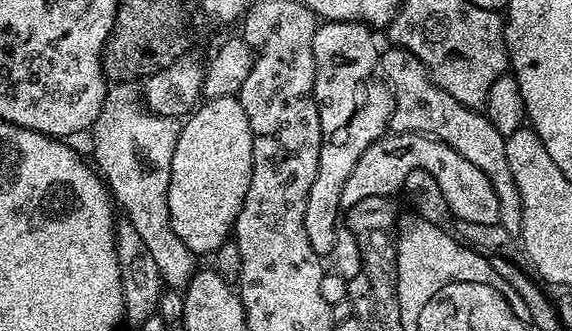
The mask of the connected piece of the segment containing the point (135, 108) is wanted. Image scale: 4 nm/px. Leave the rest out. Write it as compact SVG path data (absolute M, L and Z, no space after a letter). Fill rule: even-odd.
M117 83L106 92L105 105L91 130L92 160L103 174L120 212L121 209L125 212L122 213L124 220L129 221L143 238L143 243L147 243L147 251L151 251L155 264L159 266L162 282L168 288L181 291L199 268L198 258L187 247L187 243L175 235L167 207L171 155L175 155L175 143L181 134L181 125L174 118L150 113L144 104L136 105L139 93L133 88L129 83Z

